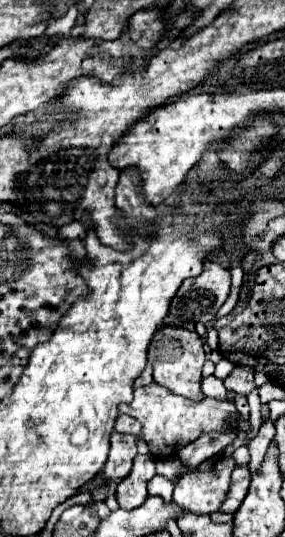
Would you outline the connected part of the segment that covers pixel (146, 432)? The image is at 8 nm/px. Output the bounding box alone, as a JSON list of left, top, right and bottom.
[119,383,239,457]

